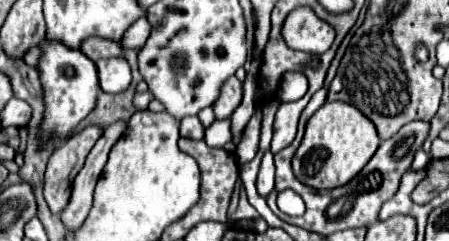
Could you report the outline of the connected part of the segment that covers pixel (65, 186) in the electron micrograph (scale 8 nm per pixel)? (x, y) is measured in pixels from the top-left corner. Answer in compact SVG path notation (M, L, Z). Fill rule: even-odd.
M88 126L82 132L70 136L60 148L54 150L54 154L48 160L46 170L46 184L44 184L44 198L54 214L60 214L64 206L68 204L68 196L72 190L70 174L74 172L74 166L78 162L78 154L86 154L92 150L96 140L100 138L104 130L98 126Z

